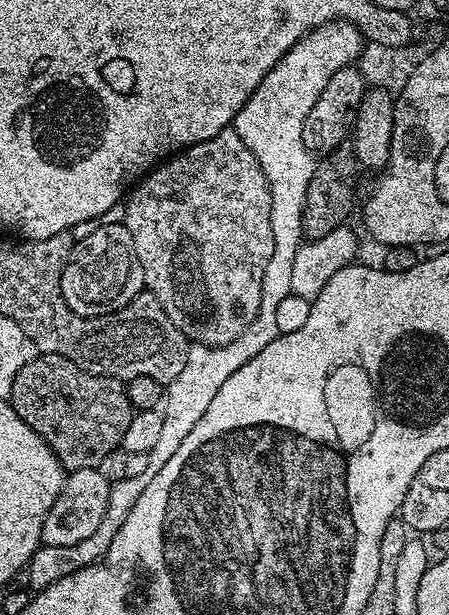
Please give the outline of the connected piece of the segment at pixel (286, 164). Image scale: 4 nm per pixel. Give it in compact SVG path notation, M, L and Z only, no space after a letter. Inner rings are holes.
M328 20L326 24L311 29L280 58L277 66L273 66L269 70L269 74L263 76L263 81L257 86L257 90L253 90L249 102L245 102L245 106L235 115L233 121L235 132L241 138L241 142L245 142L245 146L249 146L249 150L253 150L253 158L257 158L257 162L265 174L265 182L269 182L269 190L271 191L269 222L273 226L273 258L269 258L269 266L265 266L265 278L261 282L261 306L251 325L228 344L211 348L208 344L192 343L188 347L187 361L184 368L181 369L181 374L177 374L177 378L170 381L165 388L165 399L161 405L163 414L161 434L149 452L149 466L145 466L143 474L121 476L118 477L119 480L112 481L109 505L106 506L105 515L101 518L101 525L89 534L89 538L70 546L40 545L34 552L25 572L25 577L27 576L32 591L43 591L53 582L57 582L71 573L76 573L77 570L84 569L85 566L100 563L106 557L108 548L112 545L113 538L116 537L117 530L128 517L129 510L133 508L134 502L137 502L141 490L145 490L145 487L152 481L153 474L157 474L157 470L161 470L161 466L165 466L165 462L169 462L169 458L173 458L177 446L181 446L181 442L185 442L189 430L193 430L193 426L197 426L201 414L205 414L205 410L209 410L209 402L213 402L213 394L217 394L217 390L221 390L221 386L225 386L226 380L233 378L233 374L237 374L237 370L241 370L241 366L245 366L245 362L249 362L249 358L261 354L261 350L265 350L265 346L269 346L269 342L273 342L276 336L280 335L276 323L276 309L280 305L281 299L291 294L293 258L297 254L299 245L305 240L303 235L305 190L309 190L309 178L313 178L313 170L317 166L316 157L308 150L301 138L301 130L305 126L305 118L309 114L309 110L313 110L313 102L317 102L317 98L321 94L321 90L325 90L329 78L333 78L333 74L337 74L337 70L354 65L355 59L358 58L359 51L363 47L365 47L365 41L362 34L348 20Z

